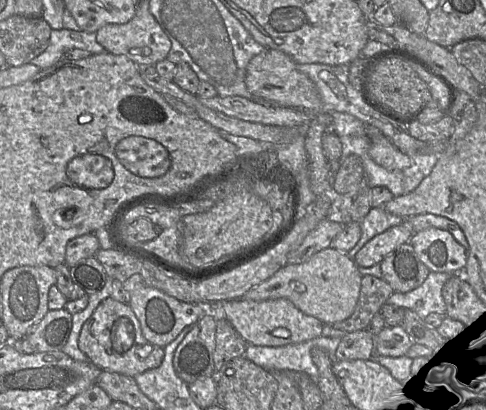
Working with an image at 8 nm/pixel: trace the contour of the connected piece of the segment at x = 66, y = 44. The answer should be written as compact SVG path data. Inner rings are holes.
M59 29L51 31L50 42L44 52L35 57L30 63L40 69L46 69L61 59L72 49L83 49L93 54L107 52L96 40L96 32L75 31L69 29Z

